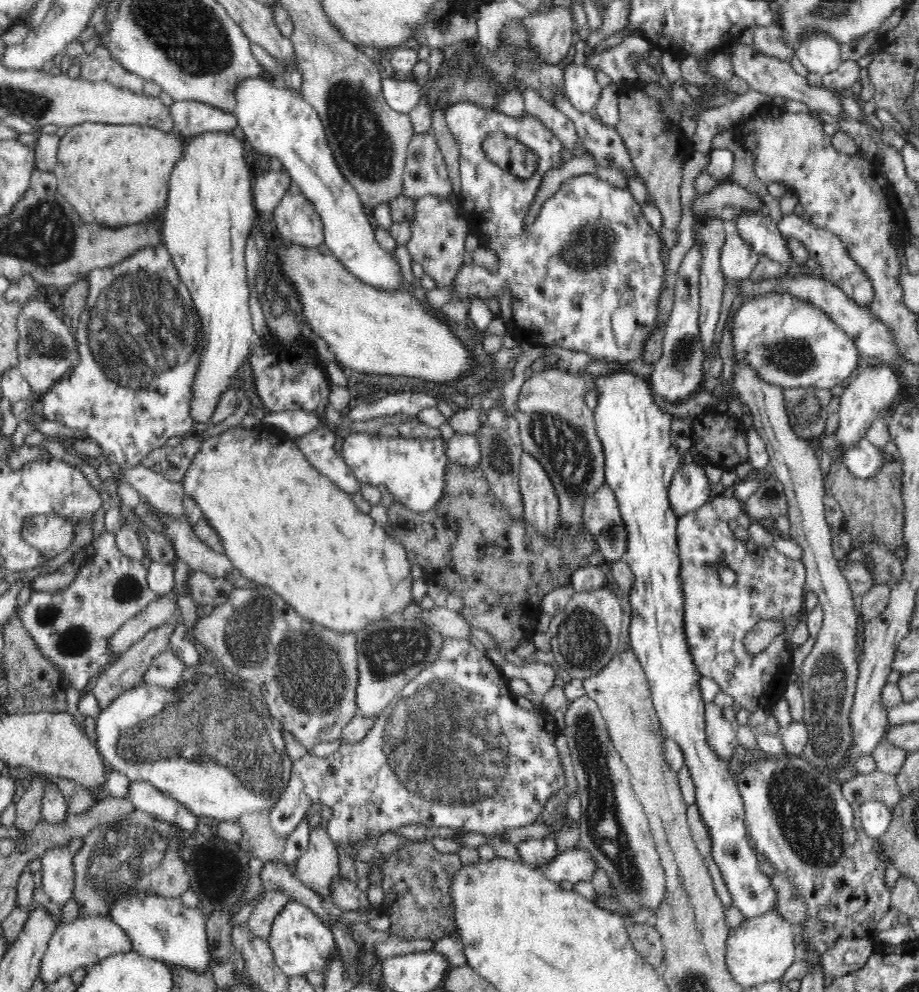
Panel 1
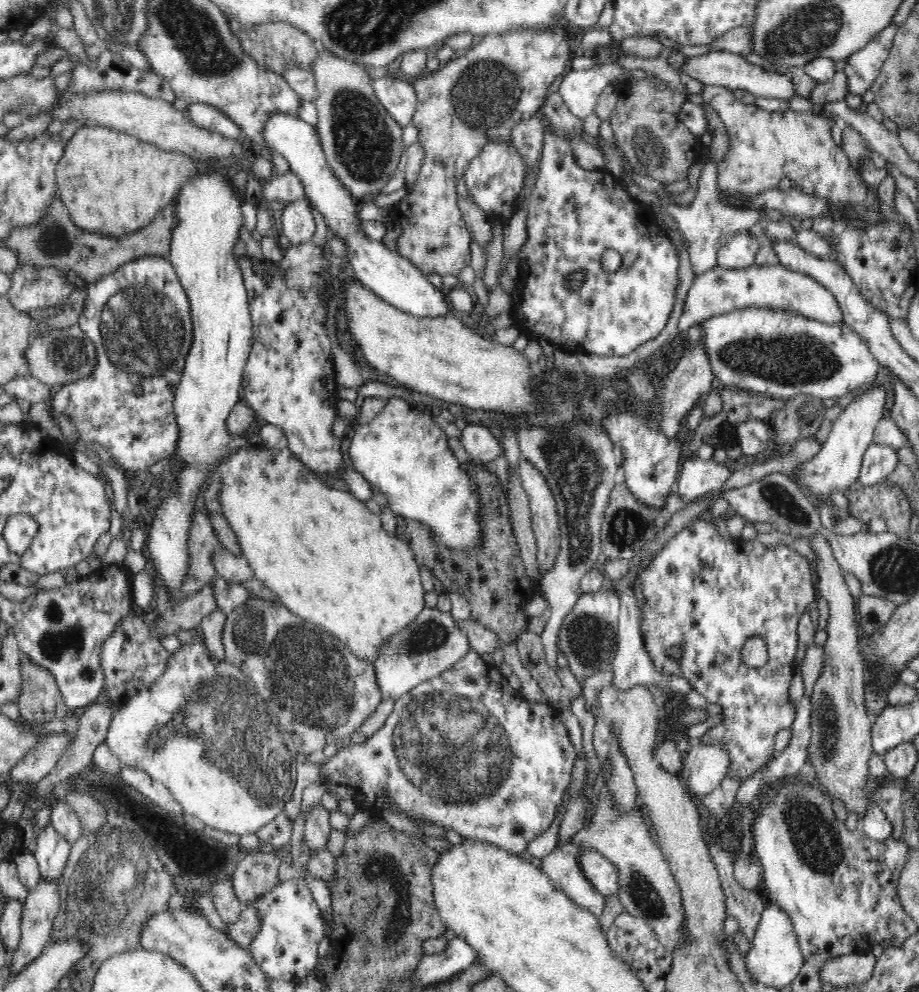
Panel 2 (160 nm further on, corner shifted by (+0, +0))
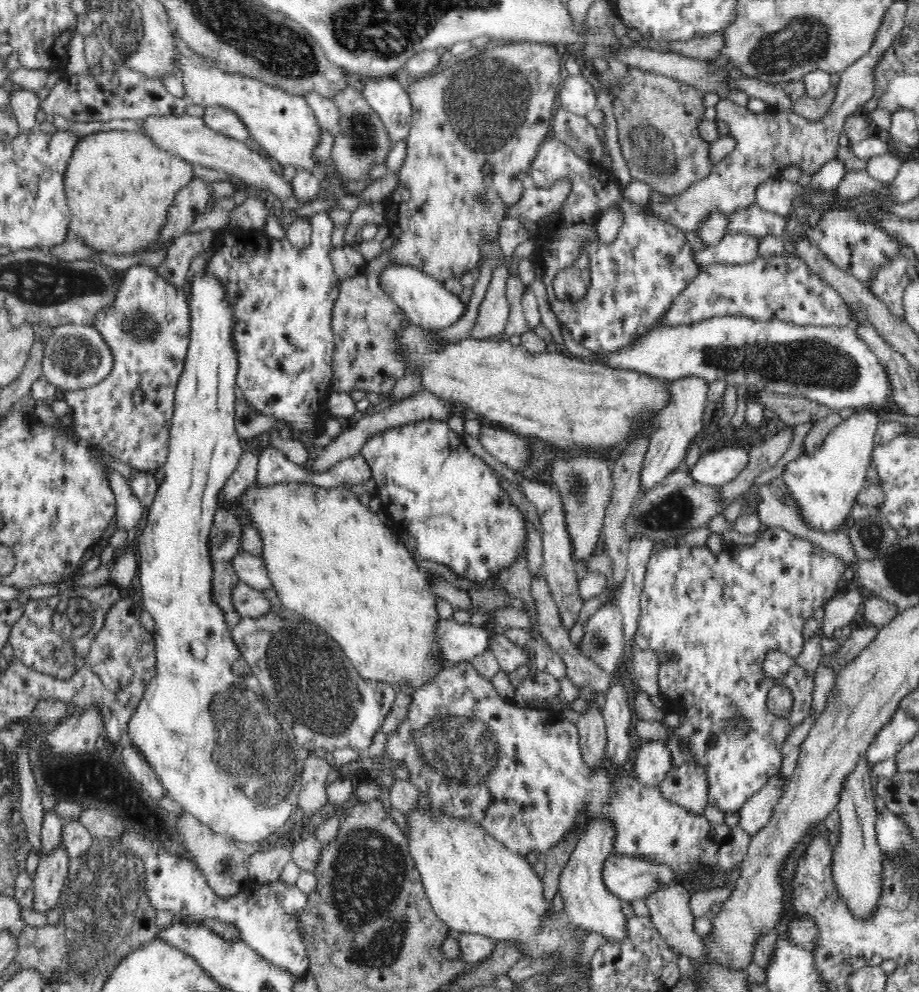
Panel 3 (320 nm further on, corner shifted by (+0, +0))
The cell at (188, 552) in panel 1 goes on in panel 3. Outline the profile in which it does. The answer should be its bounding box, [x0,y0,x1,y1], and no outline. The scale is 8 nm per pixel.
[231,550,273,591]

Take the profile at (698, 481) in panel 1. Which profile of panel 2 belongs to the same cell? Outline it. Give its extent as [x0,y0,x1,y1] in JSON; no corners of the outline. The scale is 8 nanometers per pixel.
[677,456,735,502]

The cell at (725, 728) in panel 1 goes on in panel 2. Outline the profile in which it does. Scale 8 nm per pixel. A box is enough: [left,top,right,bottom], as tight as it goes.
[676,741,729,798]

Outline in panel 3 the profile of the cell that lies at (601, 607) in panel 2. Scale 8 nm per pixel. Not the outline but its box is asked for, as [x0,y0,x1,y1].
[576,604,624,674]

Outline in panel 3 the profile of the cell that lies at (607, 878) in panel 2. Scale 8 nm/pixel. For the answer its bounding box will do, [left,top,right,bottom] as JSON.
[601,852,677,900]

